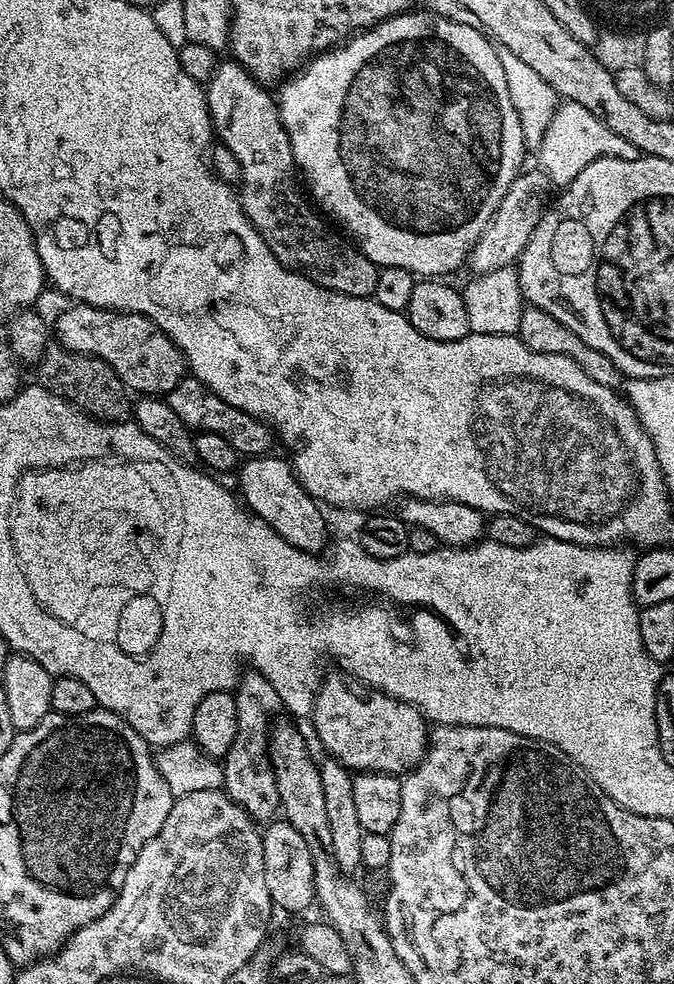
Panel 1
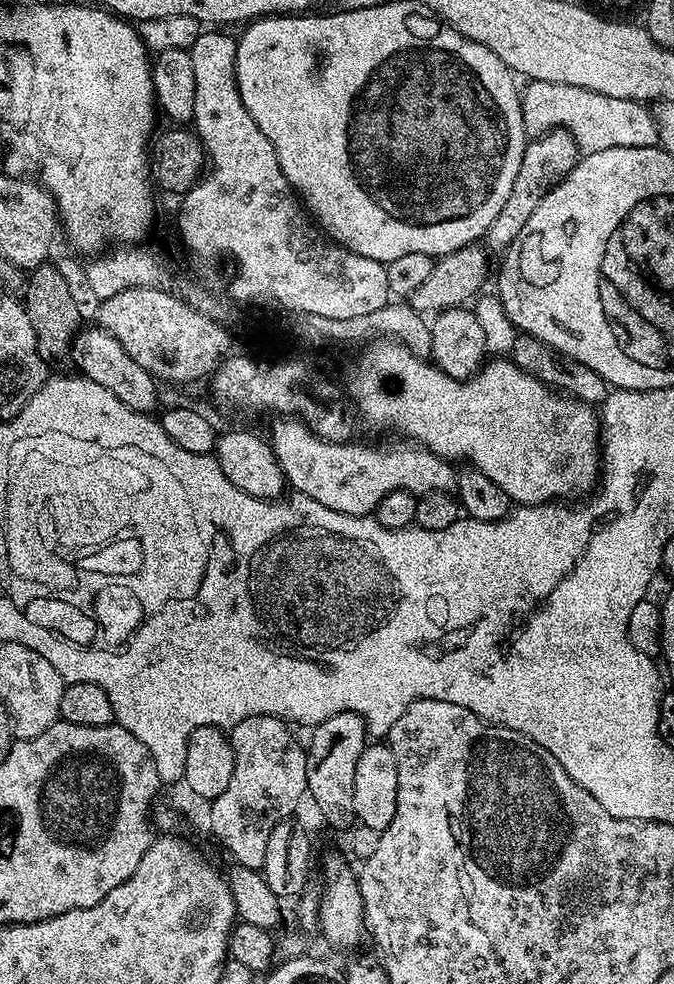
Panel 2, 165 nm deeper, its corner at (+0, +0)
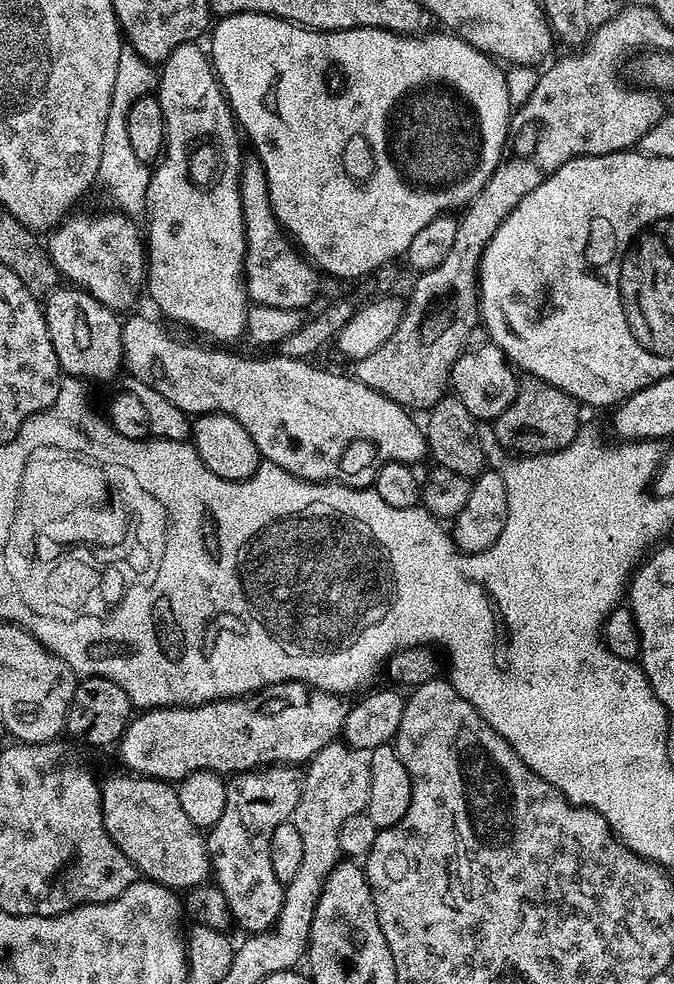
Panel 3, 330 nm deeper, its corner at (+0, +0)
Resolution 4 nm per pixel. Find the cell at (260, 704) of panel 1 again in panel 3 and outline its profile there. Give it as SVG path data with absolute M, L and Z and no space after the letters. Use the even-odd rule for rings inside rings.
M267 766L235 773L224 789L226 810L206 836L214 884L225 895L233 921L240 923L245 933L266 932L282 910L285 890L278 874L274 874L274 866L270 866L270 838L274 838L278 826L291 821L304 789L304 778L296 766Z

